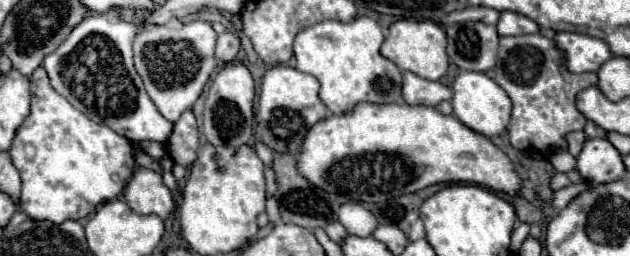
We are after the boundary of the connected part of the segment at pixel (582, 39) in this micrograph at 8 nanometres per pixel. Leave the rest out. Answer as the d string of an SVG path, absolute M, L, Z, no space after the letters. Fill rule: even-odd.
M562 31L556 33L554 41L566 53L566 65L572 73L598 71L598 67L602 67L602 63L606 63L606 59L612 57L606 43L590 35Z

